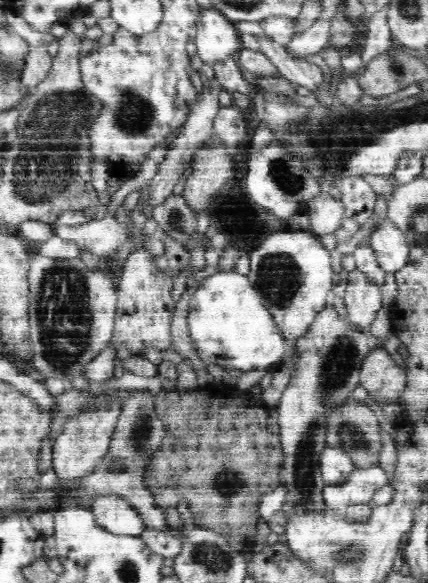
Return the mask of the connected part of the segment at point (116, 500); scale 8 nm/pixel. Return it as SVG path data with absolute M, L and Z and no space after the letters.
M102 491L92 499L92 508L99 523L108 531L124 535L142 535L147 530L143 515L126 495Z

